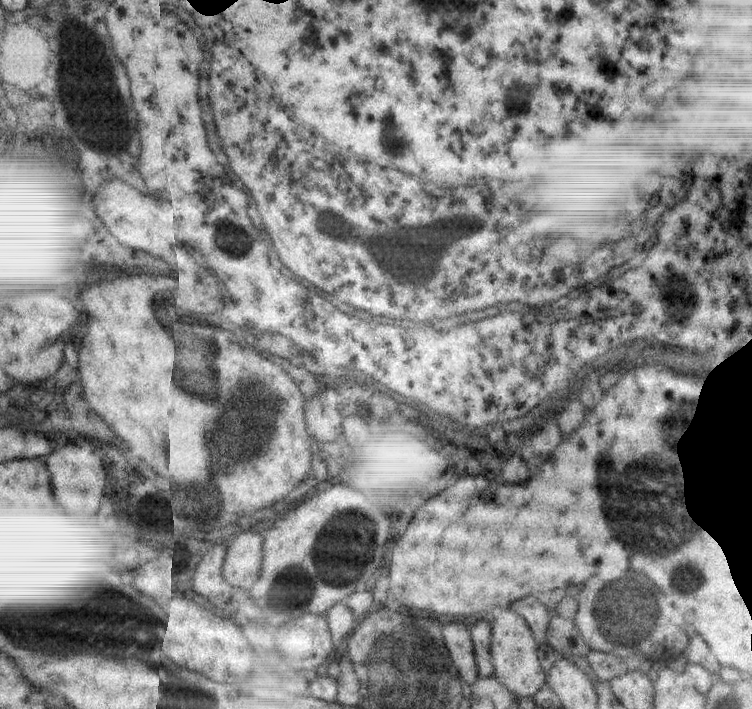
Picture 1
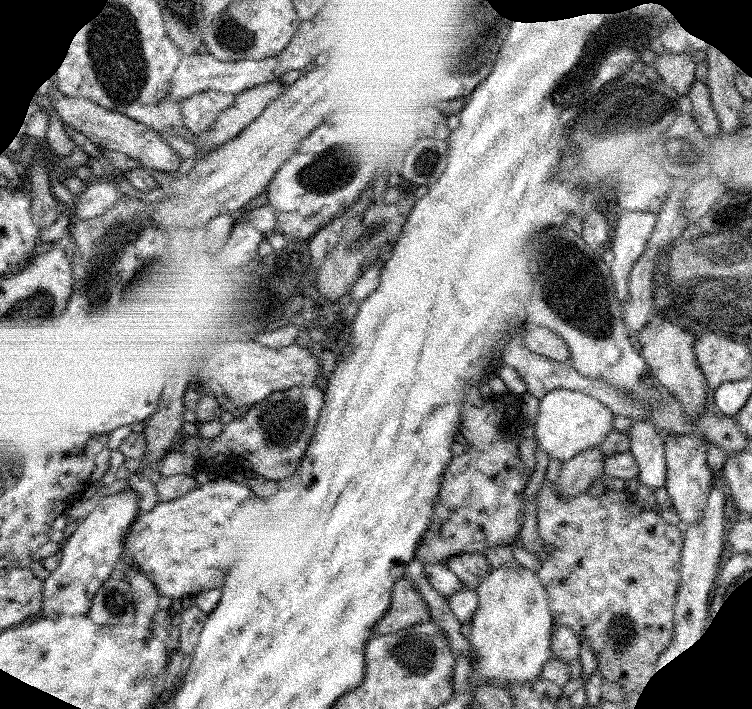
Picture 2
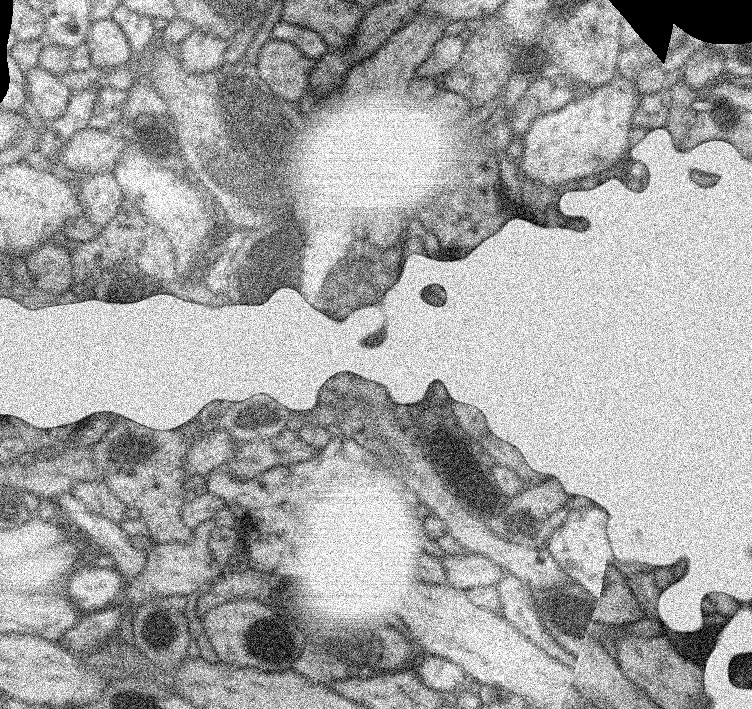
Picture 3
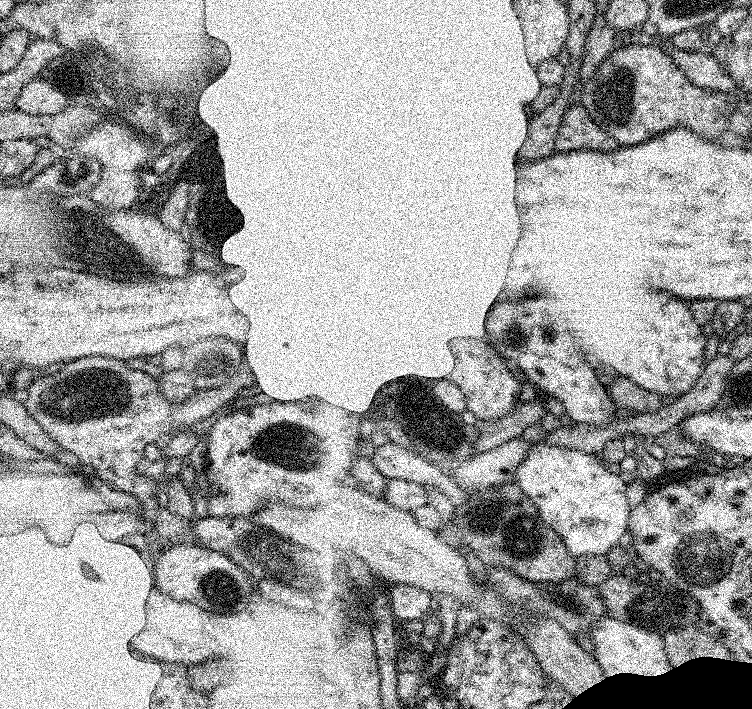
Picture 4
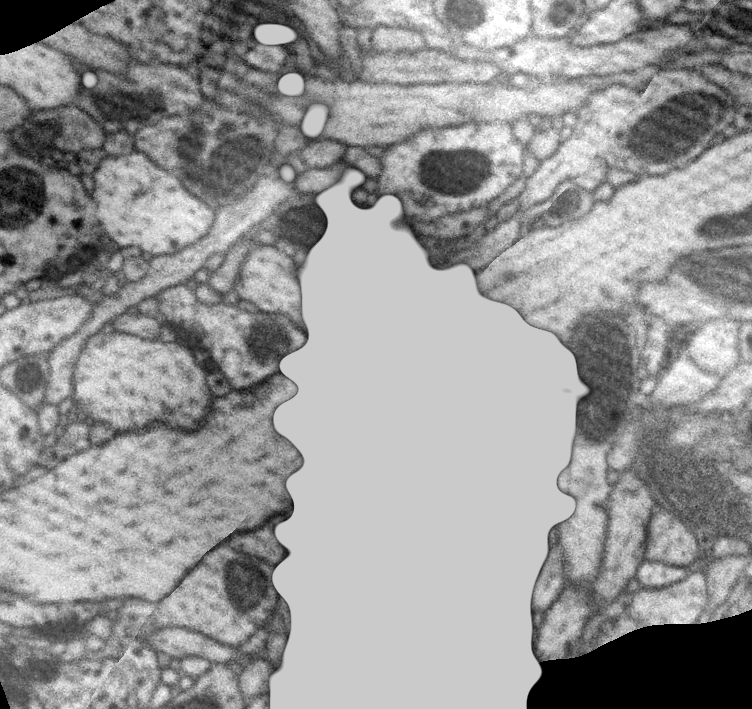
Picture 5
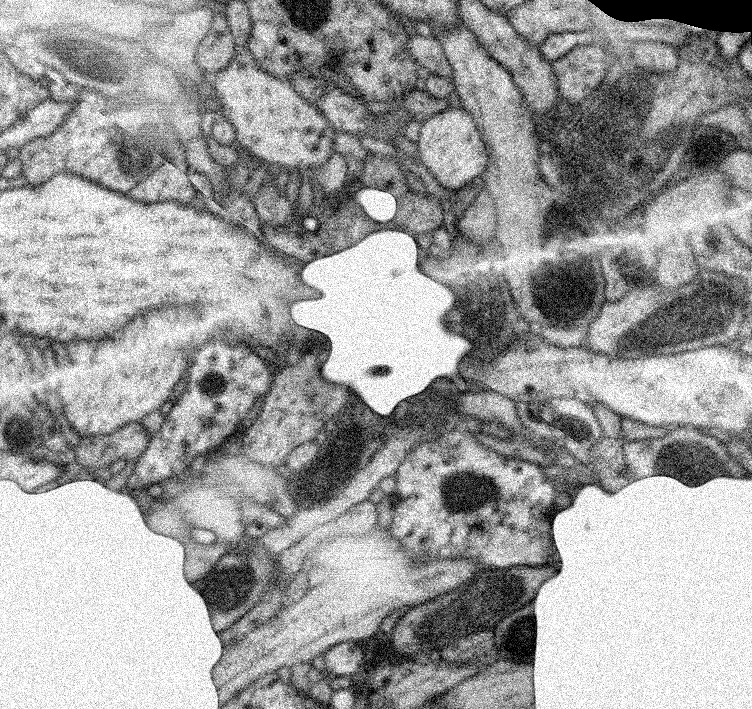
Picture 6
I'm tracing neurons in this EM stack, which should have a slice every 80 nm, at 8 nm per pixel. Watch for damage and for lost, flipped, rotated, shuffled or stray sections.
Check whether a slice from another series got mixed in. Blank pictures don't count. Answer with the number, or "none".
1

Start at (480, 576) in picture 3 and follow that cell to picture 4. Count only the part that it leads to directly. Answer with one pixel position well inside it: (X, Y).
(407, 496)

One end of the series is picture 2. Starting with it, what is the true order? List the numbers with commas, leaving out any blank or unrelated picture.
2, 5, 4, 6, 3

